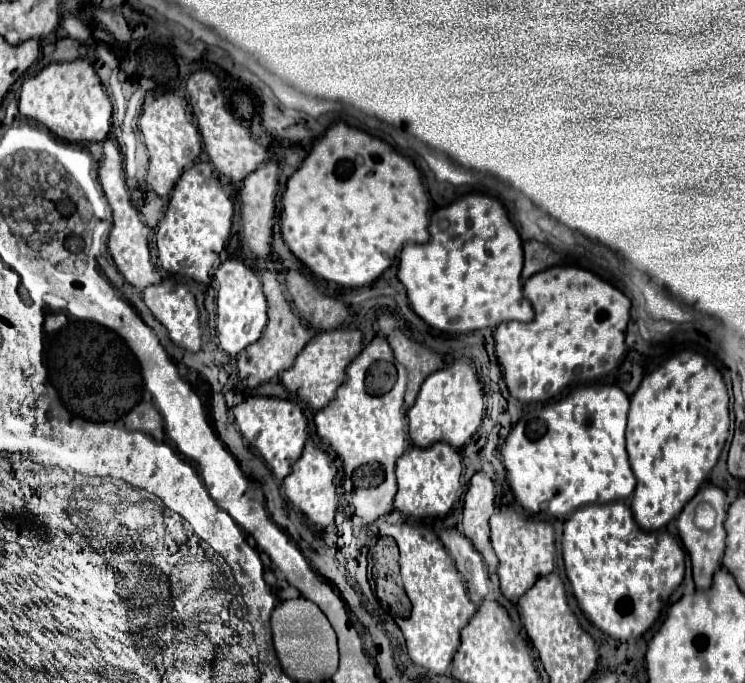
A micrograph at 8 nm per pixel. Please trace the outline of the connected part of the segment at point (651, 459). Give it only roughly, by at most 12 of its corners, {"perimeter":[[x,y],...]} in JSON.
{"perimeter":[[682,351],[630,397],[632,513],[674,519],[728,437],[728,391]]}

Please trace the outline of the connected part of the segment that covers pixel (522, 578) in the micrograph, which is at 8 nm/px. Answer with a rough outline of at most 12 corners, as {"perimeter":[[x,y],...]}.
{"perimeter":[[490,517],[500,591],[516,601],[554,569],[554,529]]}

